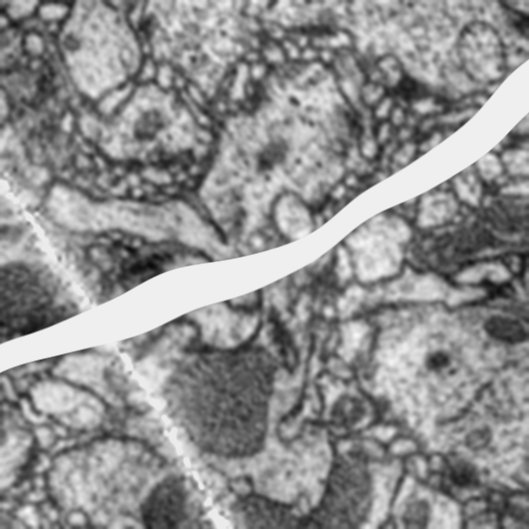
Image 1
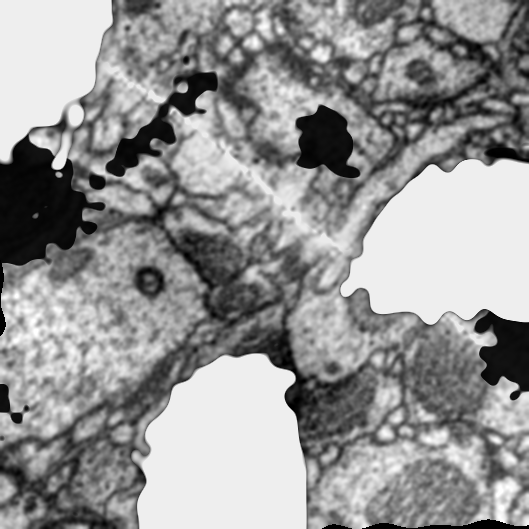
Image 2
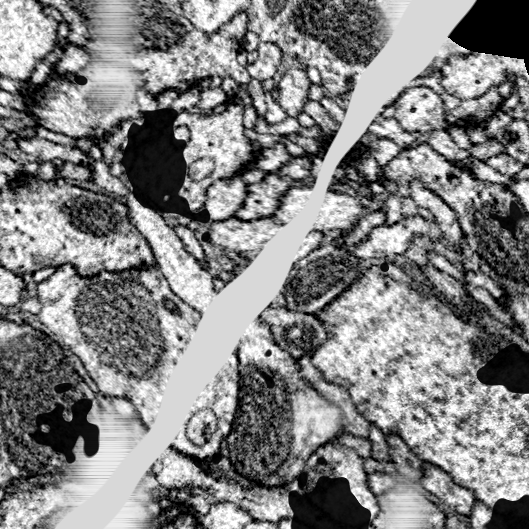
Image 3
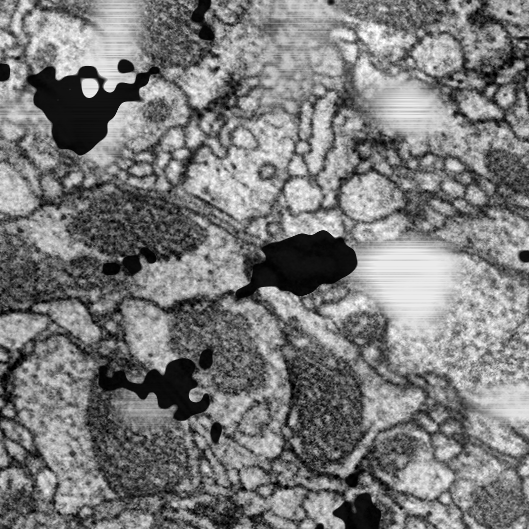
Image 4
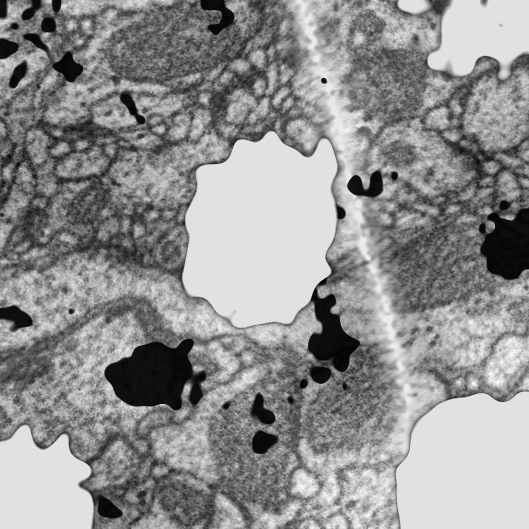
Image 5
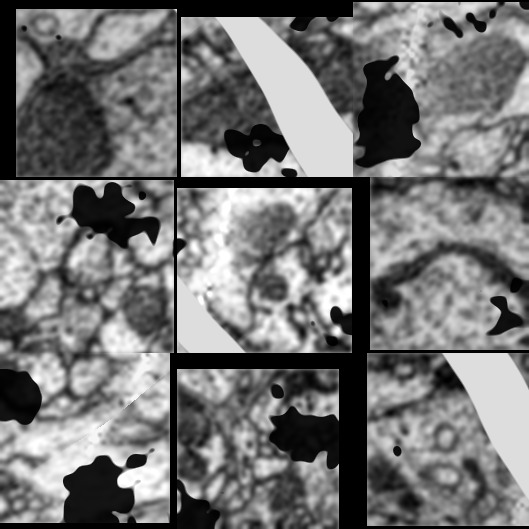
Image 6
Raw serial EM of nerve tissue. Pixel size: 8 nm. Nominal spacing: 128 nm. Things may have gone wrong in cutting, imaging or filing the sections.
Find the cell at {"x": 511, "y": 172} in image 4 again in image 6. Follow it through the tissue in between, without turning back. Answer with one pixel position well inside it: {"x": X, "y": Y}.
{"x": 374, "y": 470}

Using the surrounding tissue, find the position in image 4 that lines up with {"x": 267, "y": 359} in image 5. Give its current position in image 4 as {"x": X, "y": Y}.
{"x": 308, "y": 313}

